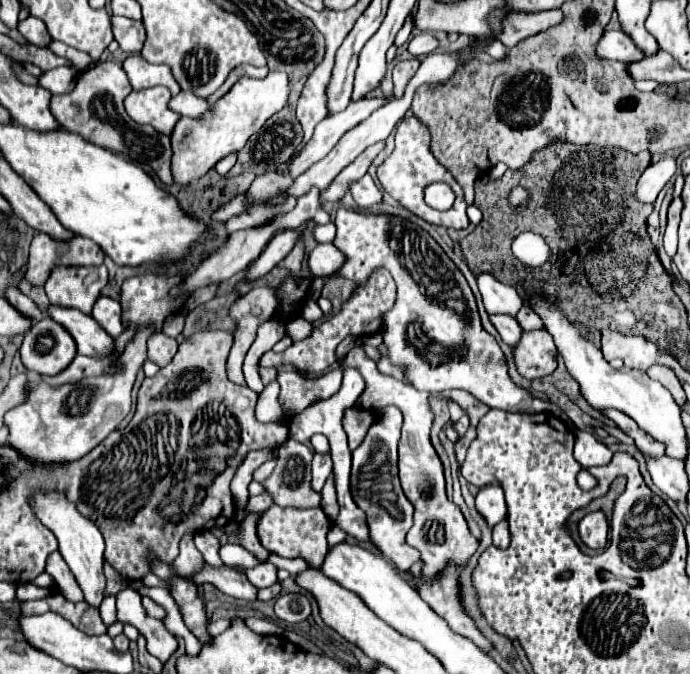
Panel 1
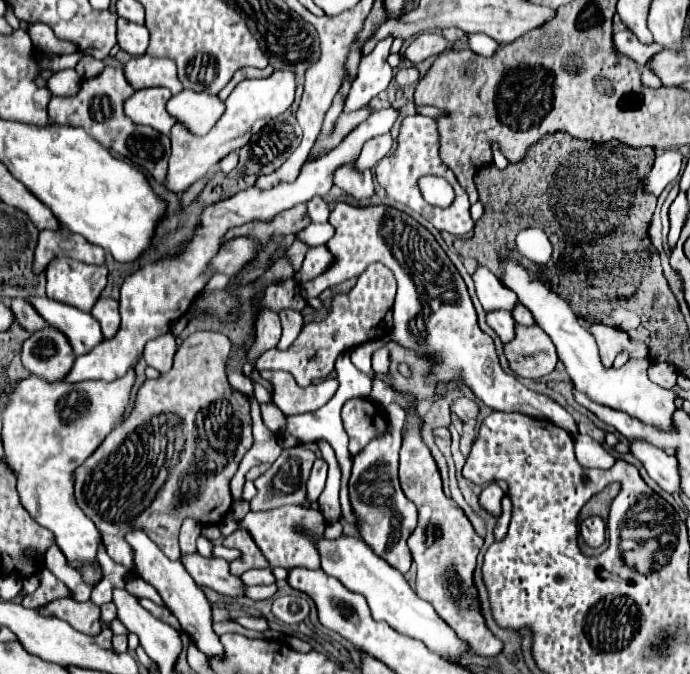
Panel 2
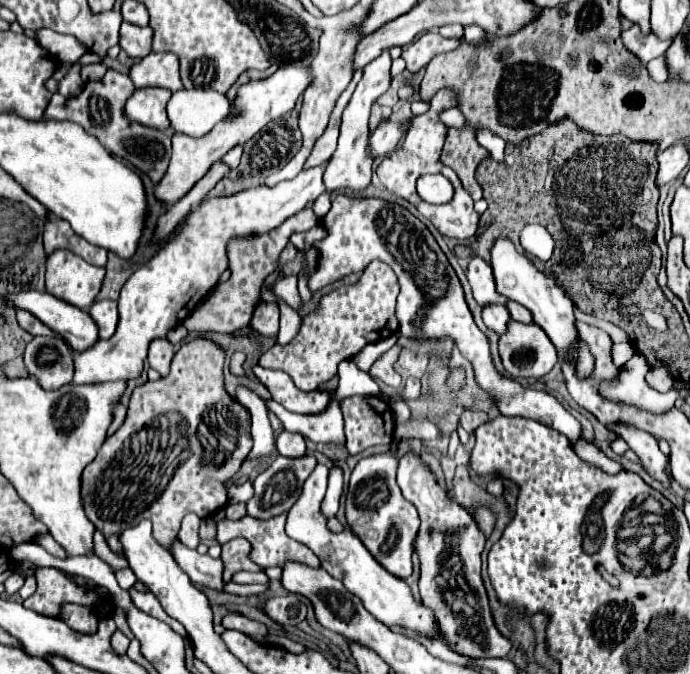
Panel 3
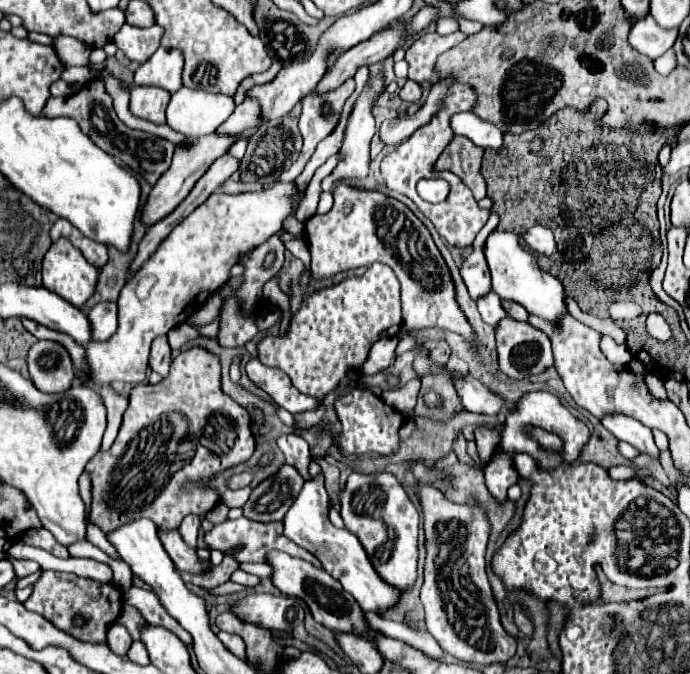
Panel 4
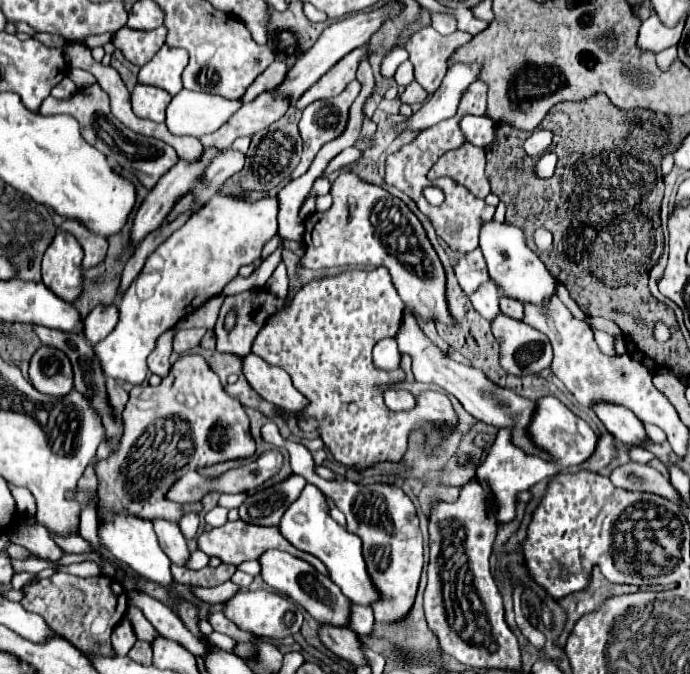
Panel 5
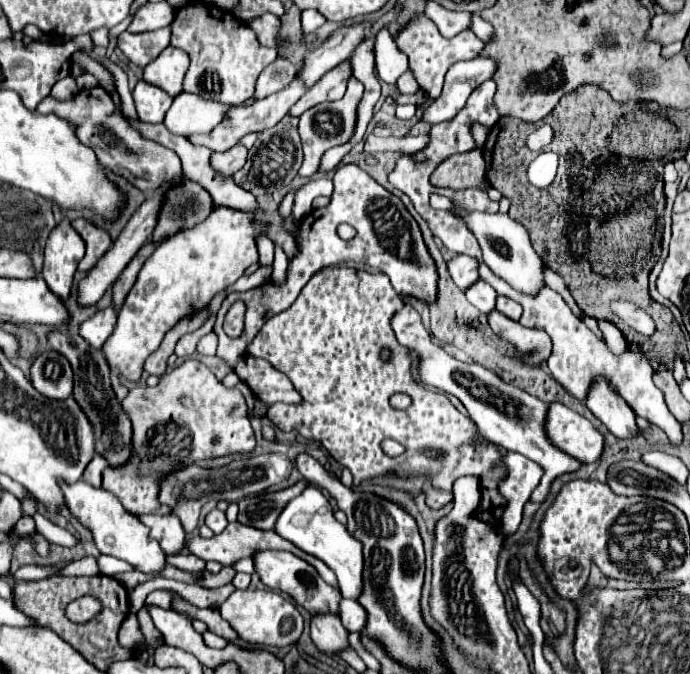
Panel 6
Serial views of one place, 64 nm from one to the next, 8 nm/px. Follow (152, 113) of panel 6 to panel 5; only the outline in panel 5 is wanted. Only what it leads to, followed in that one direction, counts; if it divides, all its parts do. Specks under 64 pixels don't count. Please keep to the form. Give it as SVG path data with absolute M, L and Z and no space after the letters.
M136 84L132 92L132 110L138 118L146 118L152 122L164 122L164 110L170 104L170 94L156 86Z

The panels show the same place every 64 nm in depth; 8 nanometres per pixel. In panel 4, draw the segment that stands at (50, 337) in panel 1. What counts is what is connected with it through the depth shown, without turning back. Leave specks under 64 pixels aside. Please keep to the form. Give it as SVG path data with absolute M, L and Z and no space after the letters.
M40 340L28 352L28 368L34 386L42 392L62 392L72 386L74 366L66 350L56 342Z

